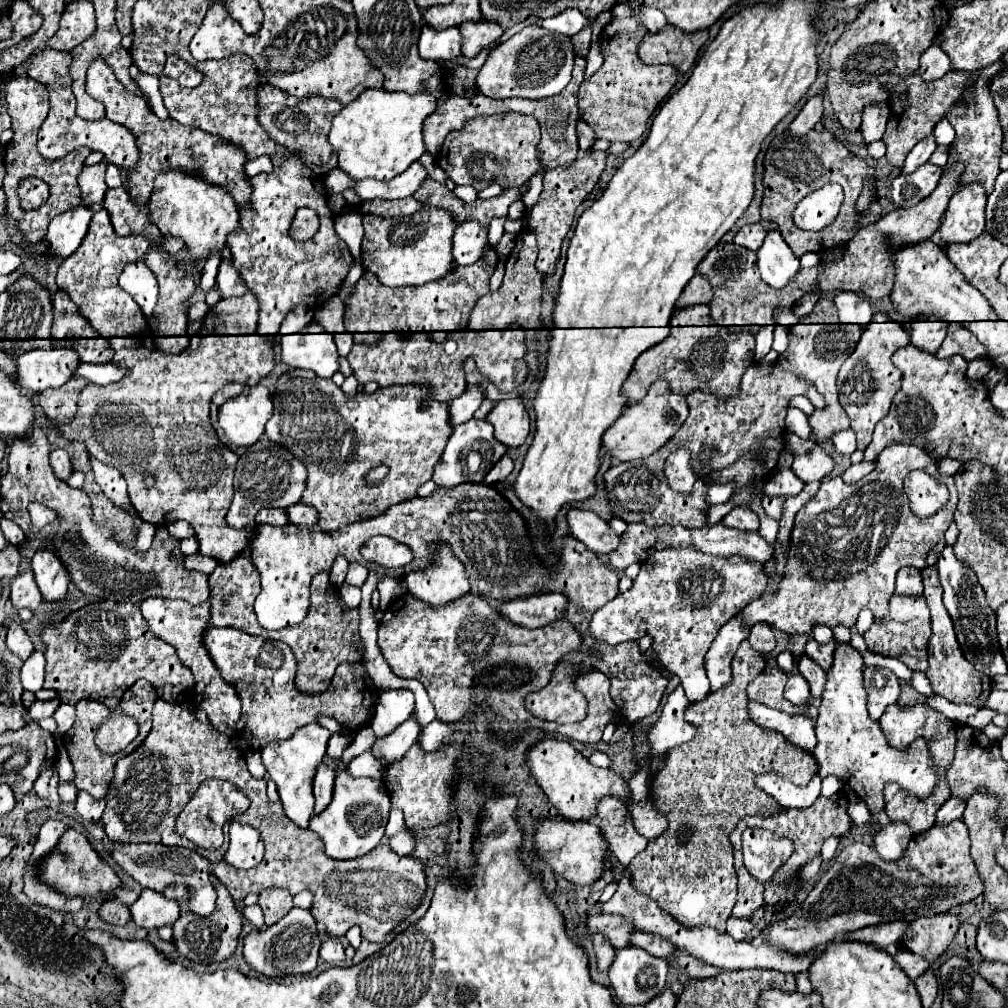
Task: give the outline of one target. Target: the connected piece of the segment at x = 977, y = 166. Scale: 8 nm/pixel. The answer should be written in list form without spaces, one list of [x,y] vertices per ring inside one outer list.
[[[978,80],[972,88],[966,90],[964,98],[962,98],[968,106],[966,108],[954,108],[946,118],[950,120],[952,128],[956,130],[956,138],[950,144],[950,158],[948,164],[964,164],[964,172],[960,174],[958,184],[966,186],[966,184],[980,184],[986,194],[990,194],[994,190],[994,180],[1000,174],[998,168],[998,160],[1000,160],[1000,148],[1002,148],[1002,126],[1000,126],[1000,118],[996,114],[996,106],[992,102],[988,84],[984,80]]]

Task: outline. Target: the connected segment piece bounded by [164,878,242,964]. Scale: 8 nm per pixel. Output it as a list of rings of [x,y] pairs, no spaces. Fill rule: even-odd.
[[[212,878],[212,882],[214,882],[214,888],[218,892],[218,900],[216,900],[216,910],[210,914],[210,918],[200,918],[188,910],[188,892],[182,884],[172,884],[164,890],[164,896],[176,900],[180,906],[180,918],[178,918],[178,922],[172,924],[174,946],[178,950],[178,954],[182,954],[184,958],[188,958],[192,962],[202,962],[202,964],[224,962],[226,958],[230,958],[236,952],[238,936],[242,932],[242,914],[238,912],[232,896],[220,884],[218,878]]]

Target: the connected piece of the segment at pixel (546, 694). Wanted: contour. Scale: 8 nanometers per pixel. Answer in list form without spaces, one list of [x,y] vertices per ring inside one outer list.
[[[560,662],[552,672],[550,682],[526,696],[526,710],[540,720],[580,722],[586,716],[586,700],[572,688],[574,662]]]

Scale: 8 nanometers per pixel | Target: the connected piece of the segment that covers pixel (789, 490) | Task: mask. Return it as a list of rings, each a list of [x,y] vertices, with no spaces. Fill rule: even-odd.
[[[778,470],[774,478],[764,482],[762,496],[796,496],[802,488],[804,482],[800,482],[792,470]]]

